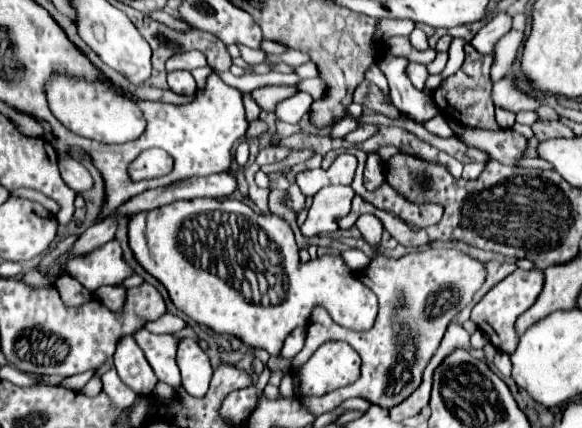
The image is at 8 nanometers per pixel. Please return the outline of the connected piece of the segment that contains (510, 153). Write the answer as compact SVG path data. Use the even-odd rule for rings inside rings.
M451 122L451 128L455 136L461 138L465 144L487 152L491 158L497 158L507 166L517 166L527 148L527 138L515 130L491 132L491 130L461 126L457 122Z

